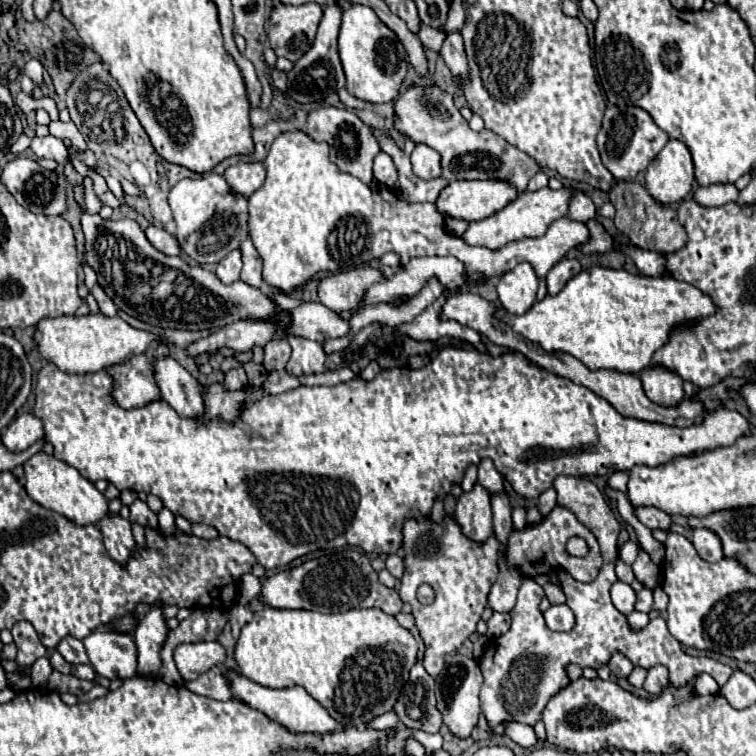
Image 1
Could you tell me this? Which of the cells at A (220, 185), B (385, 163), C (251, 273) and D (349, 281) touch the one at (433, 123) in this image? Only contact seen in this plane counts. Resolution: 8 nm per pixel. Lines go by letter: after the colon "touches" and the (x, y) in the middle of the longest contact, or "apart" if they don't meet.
A: apart
B: apart
C: apart
D: apart

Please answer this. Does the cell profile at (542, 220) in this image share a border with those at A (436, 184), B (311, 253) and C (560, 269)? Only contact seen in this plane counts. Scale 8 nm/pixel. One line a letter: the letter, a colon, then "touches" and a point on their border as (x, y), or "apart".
A: apart
B: touches (513, 240)
C: apart

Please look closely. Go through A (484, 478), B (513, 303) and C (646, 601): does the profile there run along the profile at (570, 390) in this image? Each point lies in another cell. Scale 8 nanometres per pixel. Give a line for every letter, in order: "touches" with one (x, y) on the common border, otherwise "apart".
A: touches (494, 466)
B: apart
C: apart

